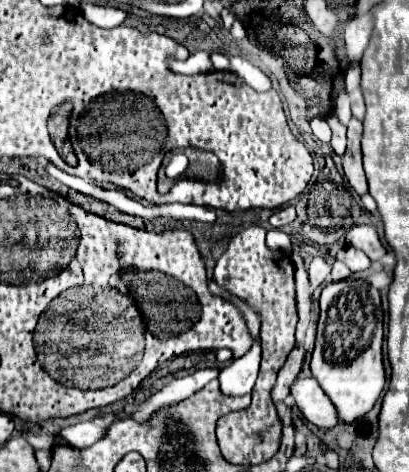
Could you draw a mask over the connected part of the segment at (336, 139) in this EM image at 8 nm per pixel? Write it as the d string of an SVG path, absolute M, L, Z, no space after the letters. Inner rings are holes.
M331 112L329 116L325 116L325 120L327 120L327 124L331 126L331 148L339 154L339 156L343 156L343 152L346 150L346 127L341 124L341 120L337 118L337 114L335 112Z

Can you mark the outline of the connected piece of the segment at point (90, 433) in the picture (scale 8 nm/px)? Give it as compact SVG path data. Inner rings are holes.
M99 416L99 418L89 420L89 422L79 422L75 426L61 430L59 436L63 436L63 440L67 440L69 444L73 444L77 448L93 446L95 442L99 442L101 438L107 436L105 420L107 420L107 416Z

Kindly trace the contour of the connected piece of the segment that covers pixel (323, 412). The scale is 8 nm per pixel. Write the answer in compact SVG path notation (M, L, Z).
M313 378L297 380L291 386L291 396L305 420L315 424L317 428L333 428L339 424L335 406L331 404L331 400L327 400L327 394Z

